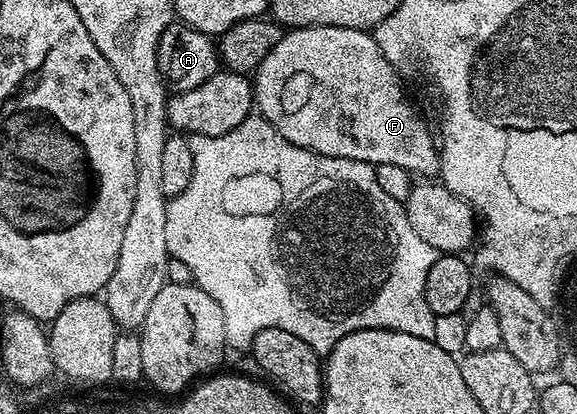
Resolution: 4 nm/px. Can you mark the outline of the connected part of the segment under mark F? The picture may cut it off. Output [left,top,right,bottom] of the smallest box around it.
[252,26,441,180]

